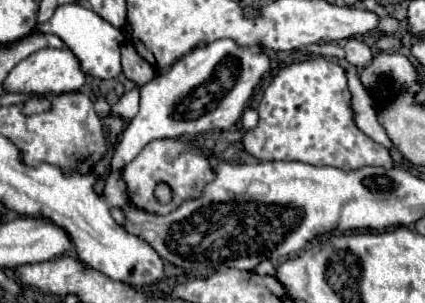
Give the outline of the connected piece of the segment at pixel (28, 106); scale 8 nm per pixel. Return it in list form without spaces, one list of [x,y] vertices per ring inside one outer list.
[[[32,96],[30,100],[24,102],[22,106],[22,112],[26,116],[32,116],[32,114],[38,114],[38,112],[44,112],[50,108],[50,100],[46,96]]]

